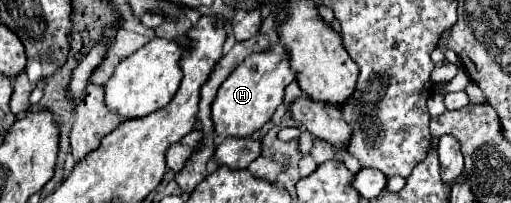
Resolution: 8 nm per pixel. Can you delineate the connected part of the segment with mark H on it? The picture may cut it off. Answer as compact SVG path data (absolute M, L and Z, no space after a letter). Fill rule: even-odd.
M268 49L264 53L246 57L216 93L216 99L212 103L214 133L218 137L252 137L272 119L276 107L284 99L286 85L294 79L296 73L290 69L286 53L274 53Z

